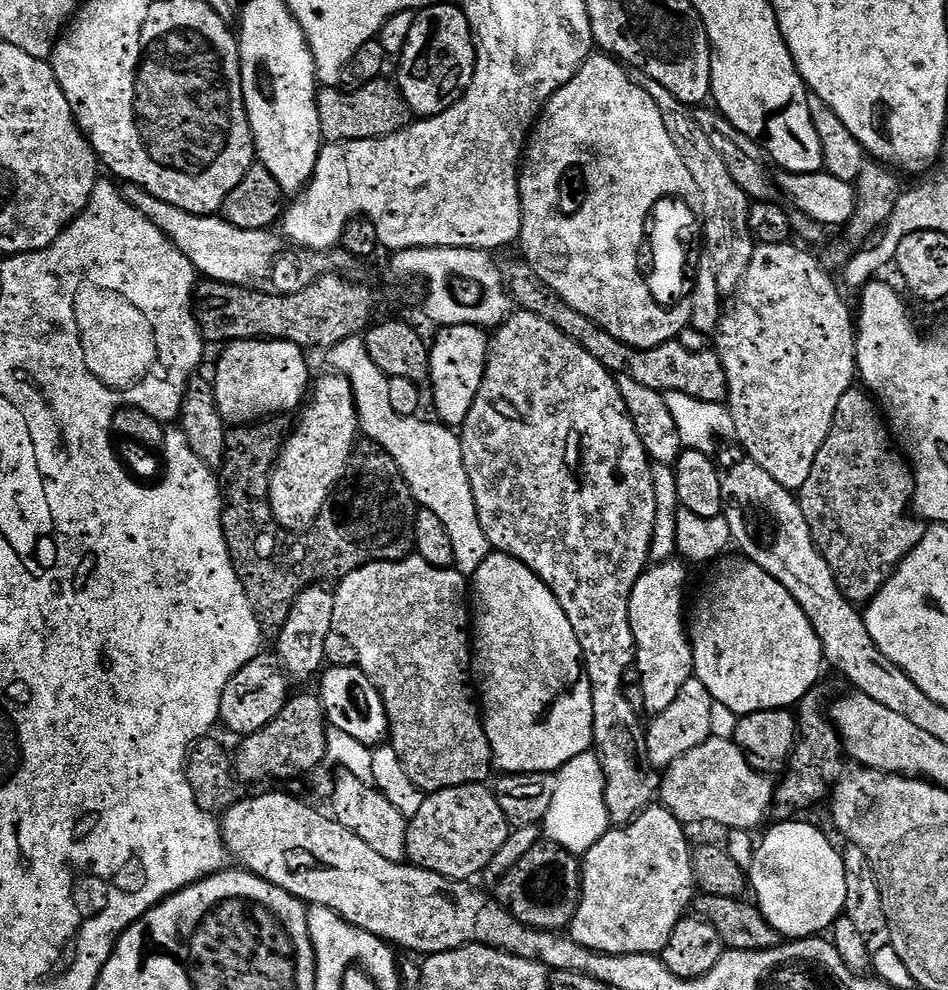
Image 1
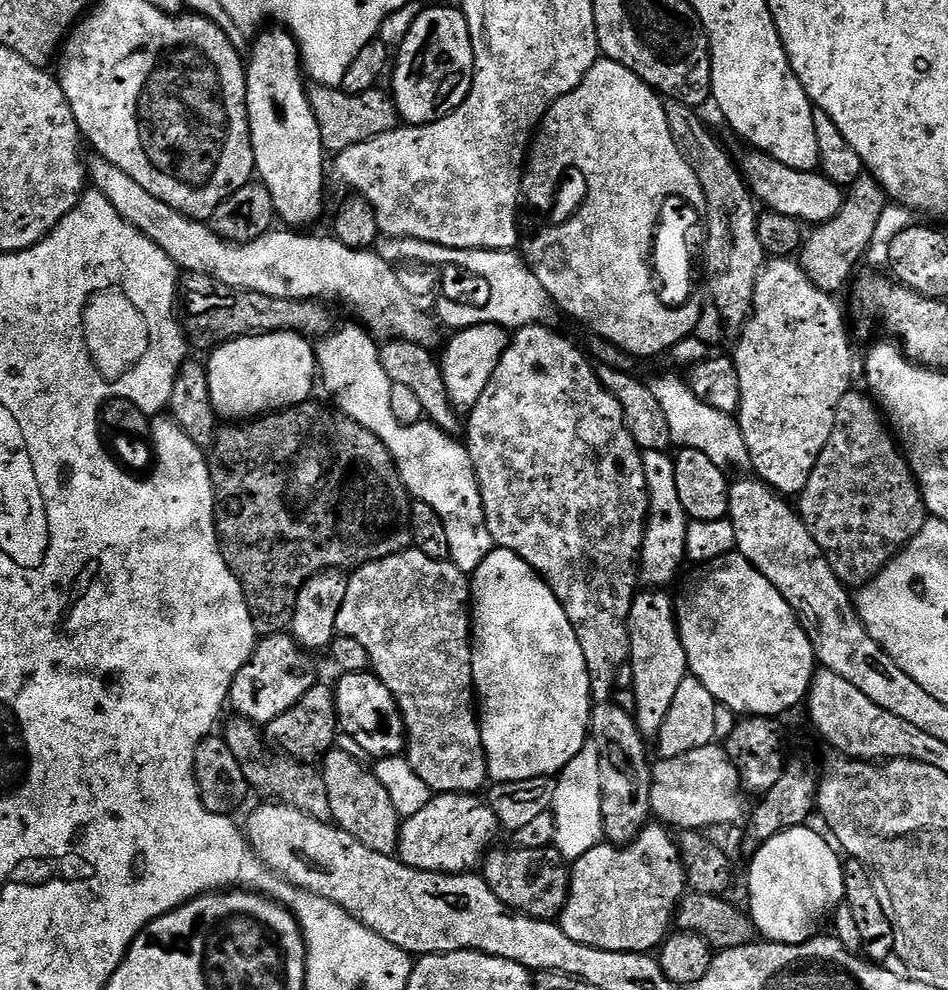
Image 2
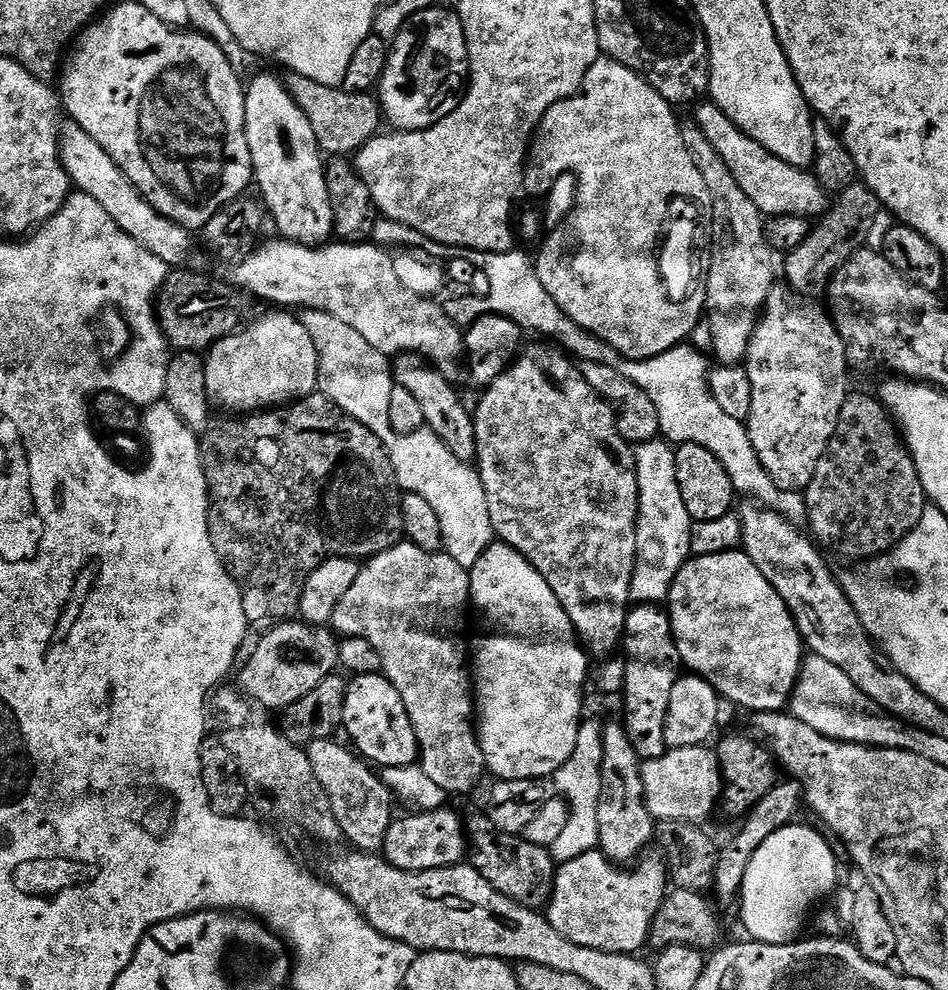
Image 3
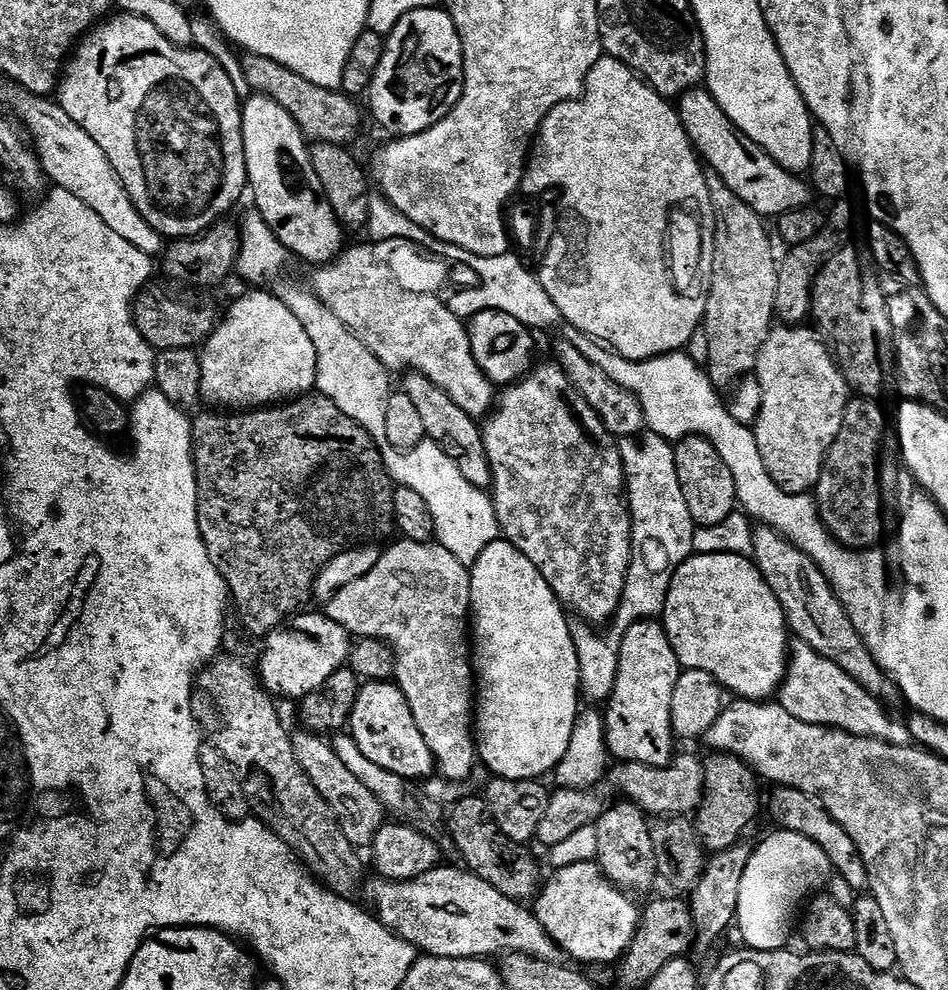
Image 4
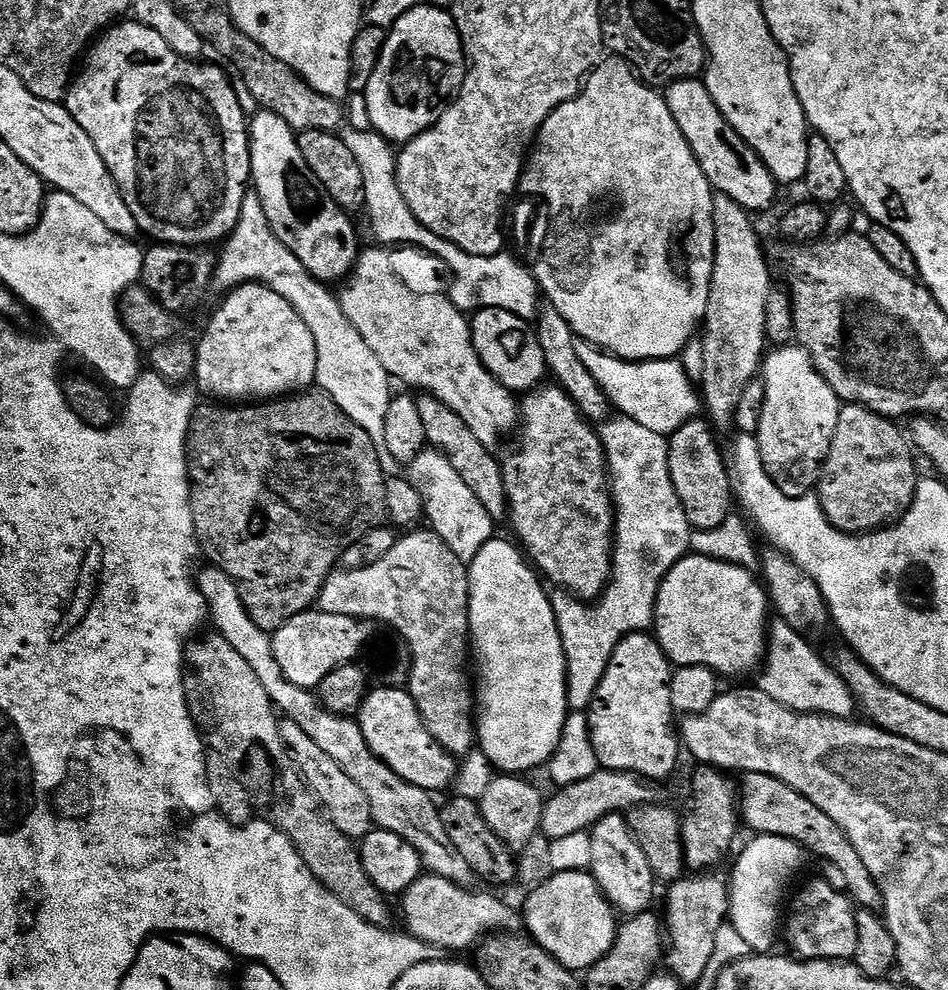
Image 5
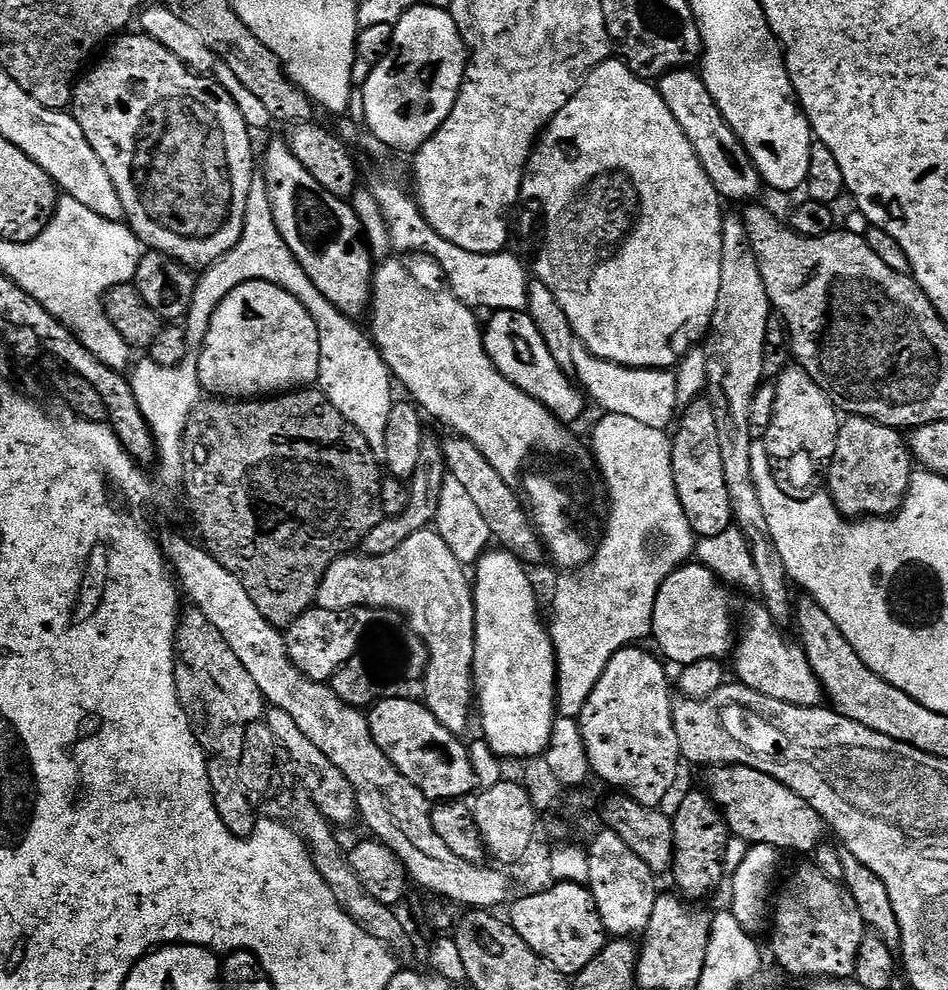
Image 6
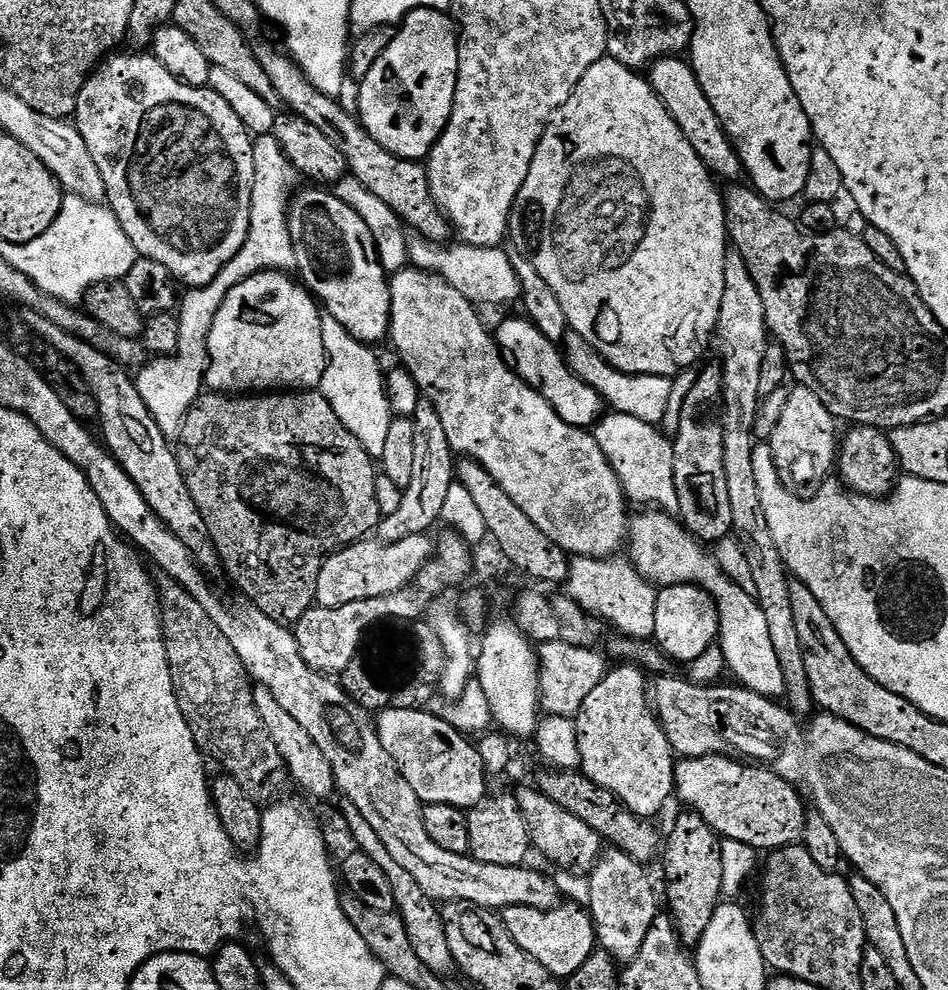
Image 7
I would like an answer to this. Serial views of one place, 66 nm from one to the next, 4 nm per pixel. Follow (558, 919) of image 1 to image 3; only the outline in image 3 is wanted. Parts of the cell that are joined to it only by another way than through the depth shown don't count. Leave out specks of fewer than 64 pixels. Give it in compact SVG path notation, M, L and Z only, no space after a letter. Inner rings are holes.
M487 815L467 817L466 844L470 849L470 863L498 894L506 894L515 904L524 904L528 908L543 909L552 896L552 887L556 878L557 863L552 859L551 851L542 846L534 846L523 835L511 836L499 832Z

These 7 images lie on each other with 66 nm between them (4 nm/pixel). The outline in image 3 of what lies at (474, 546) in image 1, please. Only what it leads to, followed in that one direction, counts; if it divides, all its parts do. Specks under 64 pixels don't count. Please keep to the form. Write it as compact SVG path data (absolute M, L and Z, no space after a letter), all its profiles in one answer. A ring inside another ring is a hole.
M313 308L301 311L298 318L306 326L318 350L319 391L379 438L388 452L397 484L404 492L426 498L434 514L438 514L444 535L443 551L454 558L458 566L471 570L494 542L490 506L486 506L486 490L479 472L469 461L456 458L438 434L421 430L399 436L393 431L390 426L390 390L394 381L389 357L374 350L358 330L350 330L346 322L338 322L338 318Z

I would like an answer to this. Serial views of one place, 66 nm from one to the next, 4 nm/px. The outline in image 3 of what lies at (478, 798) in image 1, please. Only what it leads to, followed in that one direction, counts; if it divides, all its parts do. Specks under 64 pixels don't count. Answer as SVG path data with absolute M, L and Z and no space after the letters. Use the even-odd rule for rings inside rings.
M451 807L434 809L432 811L417 811L416 816L404 816L393 819L390 830L386 830L384 842L384 859L389 860L398 870L407 872L425 872L435 868L452 868L455 864L461 863L466 856L466 824L456 812L451 812Z

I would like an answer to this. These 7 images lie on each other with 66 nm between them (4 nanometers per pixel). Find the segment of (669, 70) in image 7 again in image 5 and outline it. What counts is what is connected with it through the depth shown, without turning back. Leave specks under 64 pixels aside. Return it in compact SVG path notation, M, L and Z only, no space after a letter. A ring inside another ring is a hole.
M703 79L679 80L663 89L662 95L698 166L702 166L702 174L706 174L713 193L734 198L734 202L750 214L766 211L776 200L778 181L772 177L762 158L758 158L754 149L736 133L734 126L726 122Z

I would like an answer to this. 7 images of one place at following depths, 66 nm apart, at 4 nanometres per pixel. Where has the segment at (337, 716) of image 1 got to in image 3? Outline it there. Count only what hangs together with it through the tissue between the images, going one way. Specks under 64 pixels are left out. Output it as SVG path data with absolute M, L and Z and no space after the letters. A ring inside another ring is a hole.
M380 672L353 675L348 680L342 728L345 733L348 731L355 751L365 761L380 764L381 769L417 763L416 735L410 714L406 714L406 706L402 706L402 694L398 694L398 690L394 690L392 683Z

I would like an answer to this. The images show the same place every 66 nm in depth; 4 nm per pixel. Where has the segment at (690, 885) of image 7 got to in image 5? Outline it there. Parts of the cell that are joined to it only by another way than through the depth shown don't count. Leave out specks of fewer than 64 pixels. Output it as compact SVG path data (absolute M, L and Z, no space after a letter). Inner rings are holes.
M715 766L697 767L692 776L693 792L685 802L685 812L680 816L680 837L684 847L684 863L693 873L704 874L716 870L724 859L729 859L732 843L742 821L738 811L738 800L728 791L734 784L727 780L725 773Z

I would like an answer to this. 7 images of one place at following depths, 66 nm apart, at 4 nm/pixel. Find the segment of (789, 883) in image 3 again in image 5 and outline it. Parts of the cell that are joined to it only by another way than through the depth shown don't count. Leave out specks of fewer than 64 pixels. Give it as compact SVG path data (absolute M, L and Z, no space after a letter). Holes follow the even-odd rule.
M753 835L752 840L742 850L740 856L735 857L736 865L732 868L730 875L730 906L728 914L730 923L738 934L746 941L746 946L756 954L768 954L773 951L772 943L778 940L778 929L782 924L782 904L780 908L780 899L784 896L784 887L799 874L804 868L804 859L806 853L800 845L792 840L787 840L781 836L761 836Z

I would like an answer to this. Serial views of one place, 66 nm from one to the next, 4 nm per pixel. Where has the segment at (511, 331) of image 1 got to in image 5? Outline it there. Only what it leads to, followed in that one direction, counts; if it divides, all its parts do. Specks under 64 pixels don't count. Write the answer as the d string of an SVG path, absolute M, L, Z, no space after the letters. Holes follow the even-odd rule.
M541 386L525 395L522 400L522 423L518 428L520 445L516 452L512 452L508 457L503 457L502 467L504 470L504 482L506 484L506 494L508 495L508 514L510 525L516 531L515 539L522 545L527 559L538 569L541 577L550 579L556 583L557 589L563 590L578 600L585 602L599 601L609 580L612 579L612 549L614 547L614 533L616 530L616 509L612 502L612 486L608 474L608 459L604 453L604 444L600 441L600 433L589 421L585 420L578 406L572 401L563 388L559 386ZM621 813L602 818L590 829L590 862L592 876L617 913L625 917L637 916L653 907L652 899L658 887L656 875L650 870L650 862L642 846L638 846L627 819Z

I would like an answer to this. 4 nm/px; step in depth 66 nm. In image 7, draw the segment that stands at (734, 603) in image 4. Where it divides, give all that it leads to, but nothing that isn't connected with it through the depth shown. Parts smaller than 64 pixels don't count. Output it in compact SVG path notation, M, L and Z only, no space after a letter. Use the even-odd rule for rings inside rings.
M672 584L669 588L660 588L657 591L654 640L669 661L691 662L711 644L717 643L719 635L718 610L706 590L693 584Z

